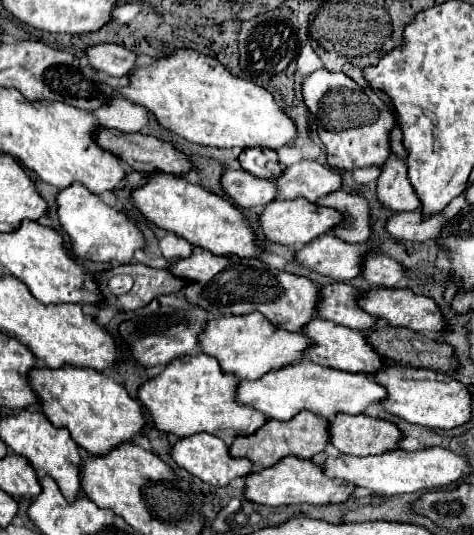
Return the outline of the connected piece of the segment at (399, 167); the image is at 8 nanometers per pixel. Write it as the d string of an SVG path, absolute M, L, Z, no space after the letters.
M389 156L389 160L381 168L381 176L377 182L377 196L383 206L393 212L411 212L421 208L421 200L415 194L409 178L407 166L397 156Z

